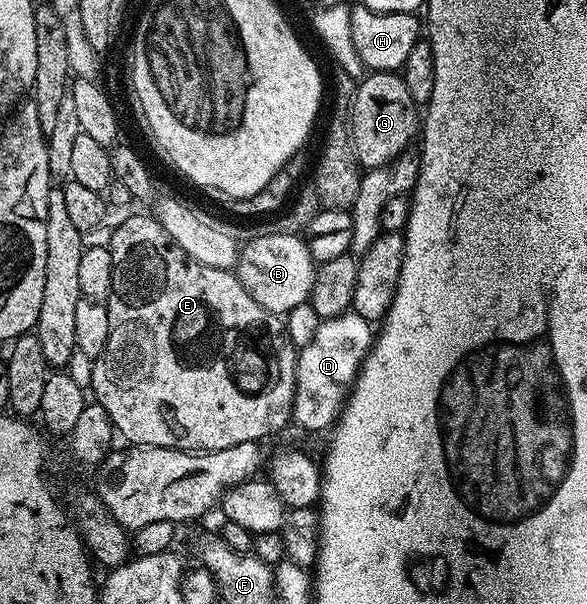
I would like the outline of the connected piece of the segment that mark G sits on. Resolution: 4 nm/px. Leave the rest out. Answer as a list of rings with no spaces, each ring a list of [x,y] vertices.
[[[371,72],[354,87],[351,100],[351,139],[364,171],[386,167],[421,126],[417,103],[409,96],[402,77],[395,72]]]

